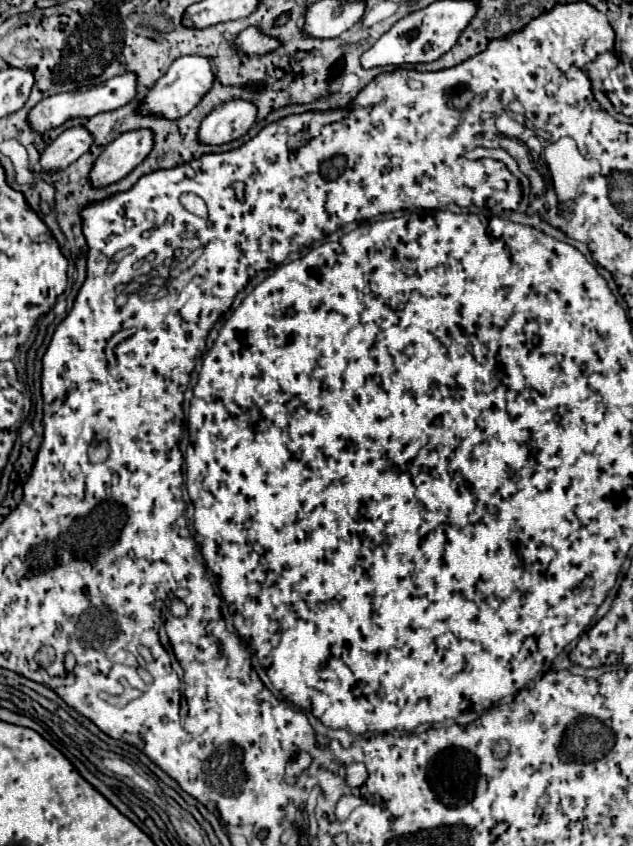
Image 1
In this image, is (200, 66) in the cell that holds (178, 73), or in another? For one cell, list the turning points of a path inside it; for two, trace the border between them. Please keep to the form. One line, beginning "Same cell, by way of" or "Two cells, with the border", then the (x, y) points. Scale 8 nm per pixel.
Same cell, by way of (189, 69)

